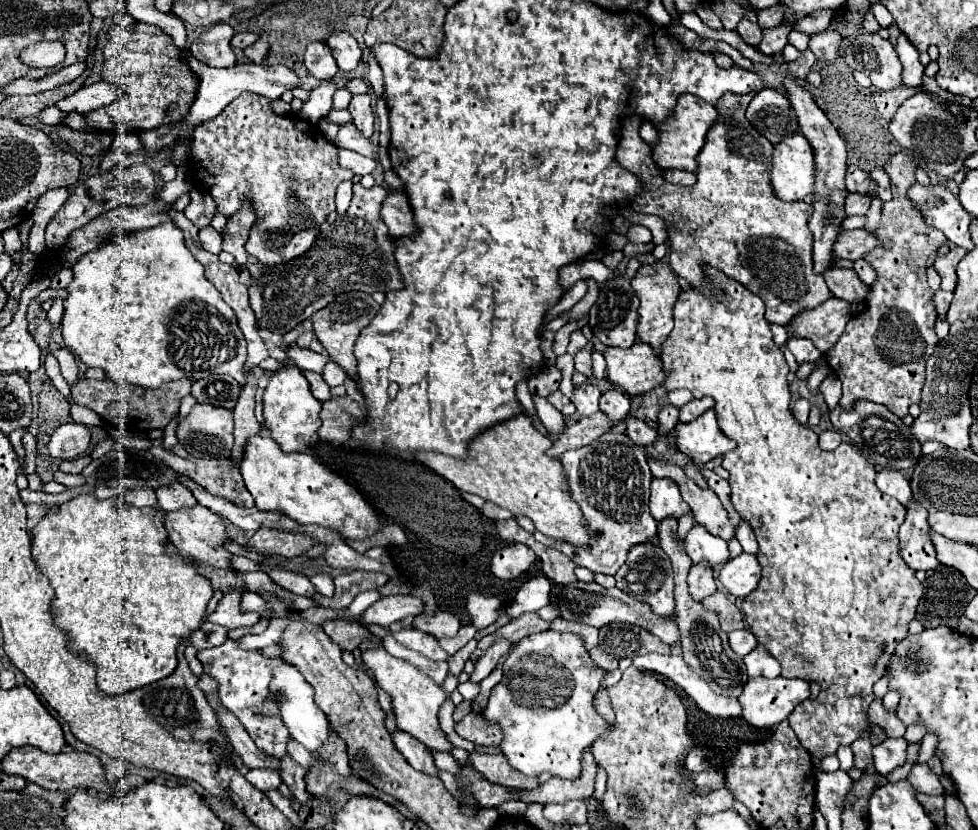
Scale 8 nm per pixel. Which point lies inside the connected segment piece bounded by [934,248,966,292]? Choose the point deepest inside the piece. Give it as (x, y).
(946, 266)

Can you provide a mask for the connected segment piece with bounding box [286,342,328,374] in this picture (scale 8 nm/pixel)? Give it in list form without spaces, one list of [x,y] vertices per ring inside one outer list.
[[[290,344],[290,346],[286,346],[286,354],[288,354],[288,358],[298,366],[298,368],[302,368],[302,370],[312,370],[312,372],[322,372],[322,368],[324,368],[324,364],[326,364],[326,360],[328,360],[328,356],[322,352],[322,354],[318,354],[318,352],[312,352],[310,348],[304,348],[304,346],[300,346],[300,344]]]

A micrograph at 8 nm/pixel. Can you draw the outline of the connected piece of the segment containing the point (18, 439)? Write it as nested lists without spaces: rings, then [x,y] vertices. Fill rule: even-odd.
[[[18,428],[18,430],[14,430],[14,432],[8,434],[8,438],[10,438],[10,442],[12,442],[12,446],[14,446],[14,450],[16,450],[16,454],[18,454],[20,462],[22,462],[22,466],[24,466],[24,446],[22,446],[22,436],[24,436],[26,432],[28,432],[28,428]]]

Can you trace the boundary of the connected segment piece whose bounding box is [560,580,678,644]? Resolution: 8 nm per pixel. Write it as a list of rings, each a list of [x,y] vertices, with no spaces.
[[[572,582],[568,586],[562,588],[560,594],[560,612],[562,618],[566,620],[574,620],[574,622],[584,622],[590,624],[594,628],[602,628],[610,622],[628,622],[628,624],[636,624],[646,628],[650,634],[658,636],[662,642],[666,644],[678,644],[678,626],[674,622],[674,614],[672,618],[662,618],[658,614],[654,614],[650,610],[650,606],[646,606],[646,602],[638,602],[634,596],[618,590],[618,588],[602,588],[596,582]]]

